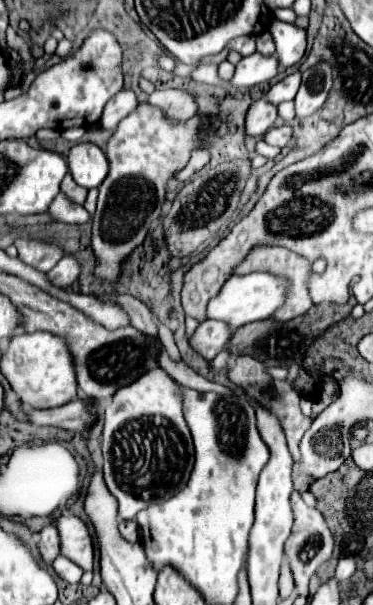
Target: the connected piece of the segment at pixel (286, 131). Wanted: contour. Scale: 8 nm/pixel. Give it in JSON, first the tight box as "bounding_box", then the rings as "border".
{"bounding_box":[265,126,293,148],"border":[[[277,126],[277,128],[271,128],[267,134],[265,134],[265,142],[273,144],[273,146],[279,146],[279,148],[285,148],[289,144],[293,136],[293,128],[291,126]]]}

